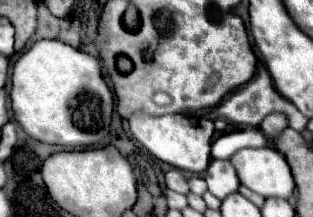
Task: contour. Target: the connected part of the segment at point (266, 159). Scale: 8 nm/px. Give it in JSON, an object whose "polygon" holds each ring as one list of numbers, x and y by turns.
{"polygon":[[241,149,231,159,241,185,269,197,289,199,295,183,285,157,275,149]]}

